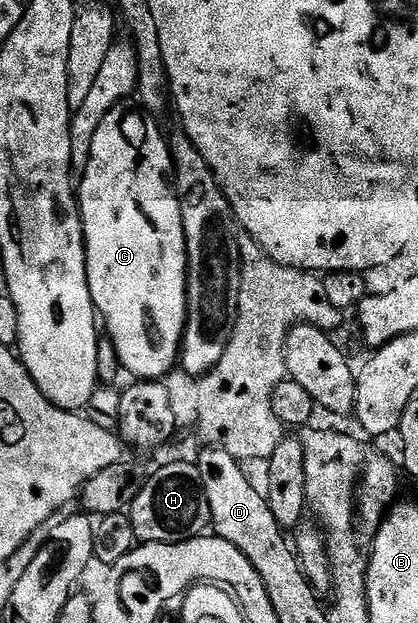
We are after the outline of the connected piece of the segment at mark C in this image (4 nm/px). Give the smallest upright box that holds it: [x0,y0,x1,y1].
[76,102,186,380]

